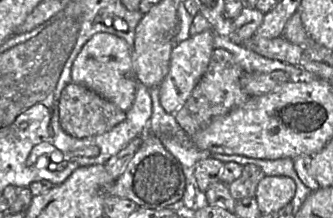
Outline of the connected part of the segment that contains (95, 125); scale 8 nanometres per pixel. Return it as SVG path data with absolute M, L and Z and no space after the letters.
M74 82L62 90L57 107L61 128L75 138L108 132L126 116L126 113L112 102Z

